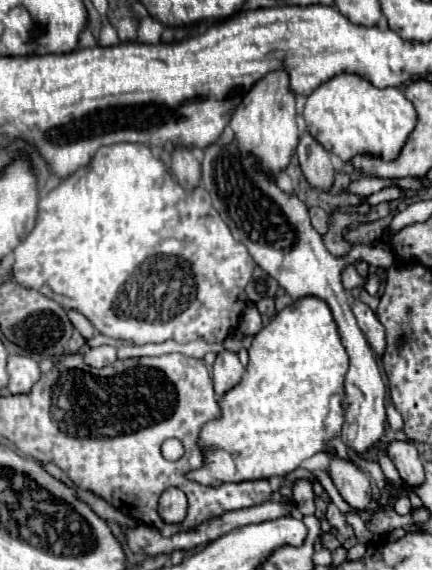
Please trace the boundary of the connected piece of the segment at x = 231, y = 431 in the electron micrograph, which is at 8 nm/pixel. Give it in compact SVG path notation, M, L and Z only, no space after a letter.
M304 296L264 326L252 340L248 350L250 362L242 382L220 398L222 416L202 428L200 444L206 452L206 464L188 474L200 484L218 486L222 482L262 480L286 476L296 470L302 460L324 450L344 424L344 376L348 372L348 354L342 346L338 326L328 304L316 296Z

